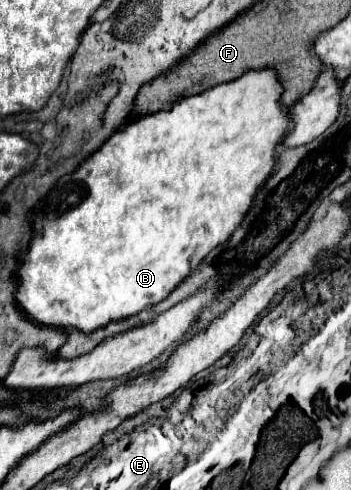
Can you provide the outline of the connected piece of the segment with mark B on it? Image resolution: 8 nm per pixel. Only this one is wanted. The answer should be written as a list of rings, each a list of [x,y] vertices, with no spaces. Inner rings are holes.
[[[248,71],[242,77],[220,83],[212,89],[206,89],[198,95],[184,97],[178,103],[174,103],[170,109],[162,109],[156,113],[148,113],[136,121],[130,121],[122,125],[118,131],[110,135],[110,139],[104,141],[100,149],[96,149],[96,155],[90,155],[76,171],[70,175],[64,175],[58,179],[56,187],[50,189],[46,195],[42,207],[40,203],[30,211],[30,227],[32,237],[28,241],[28,249],[20,259],[18,267],[18,287],[16,287],[16,301],[20,303],[20,309],[30,317],[36,319],[36,323],[44,323],[48,327],[56,329],[80,329],[84,335],[108,325],[116,319],[126,319],[136,313],[140,313],[146,307],[152,307],[166,299],[170,291],[190,275],[192,269],[198,267],[198,263],[220,243],[228,241],[228,237],[234,233],[242,217],[248,213],[248,207],[252,207],[252,199],[256,197],[256,191],[264,185],[268,175],[274,169],[274,149],[280,145],[280,139],[292,123],[288,121],[286,109],[280,105],[282,87],[276,79],[276,71]]]

